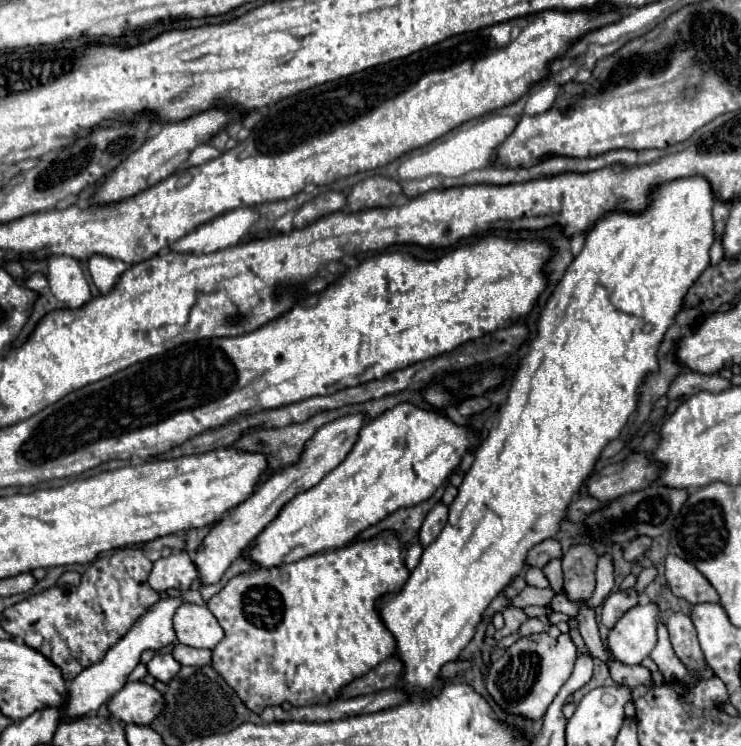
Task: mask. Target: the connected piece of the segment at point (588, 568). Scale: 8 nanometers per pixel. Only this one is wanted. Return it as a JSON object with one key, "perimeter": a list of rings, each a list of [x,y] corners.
{"perimeter":[[[573,544],[563,562],[563,590],[569,600],[583,600],[595,590],[597,552],[591,544]]]}

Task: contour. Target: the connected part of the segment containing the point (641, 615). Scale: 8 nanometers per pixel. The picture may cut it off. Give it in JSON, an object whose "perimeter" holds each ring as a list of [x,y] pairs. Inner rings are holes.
{"perimeter":[[[651,602],[639,604],[637,608],[631,608],[629,612],[625,612],[607,636],[607,648],[611,656],[627,666],[641,664],[649,656],[649,652],[655,648],[655,644],[657,644],[657,606]]]}

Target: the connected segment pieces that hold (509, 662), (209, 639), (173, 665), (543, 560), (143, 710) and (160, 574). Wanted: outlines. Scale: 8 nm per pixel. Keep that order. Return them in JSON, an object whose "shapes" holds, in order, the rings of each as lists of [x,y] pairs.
{"shapes":[[[[547,632],[521,636],[505,650],[501,658],[491,664],[485,686],[503,710],[537,720],[545,714],[561,686],[569,680],[575,658],[577,646],[571,640],[571,634],[561,634],[555,640]]],[[[181,604],[173,618],[173,630],[181,644],[193,648],[215,648],[225,638],[223,628],[205,604]]],[[[157,654],[149,664],[147,670],[151,676],[155,676],[161,682],[169,682],[173,680],[173,676],[177,676],[177,672],[181,670],[181,664],[173,658],[173,654]]],[[[549,538],[549,540],[543,540],[535,548],[529,550],[527,564],[529,566],[537,566],[537,568],[543,568],[551,560],[555,560],[555,558],[561,558],[561,544],[555,538]]],[[[127,682],[107,706],[113,716],[127,724],[149,726],[165,710],[165,698],[145,682]]],[[[175,552],[167,558],[159,558],[153,564],[149,586],[157,592],[167,592],[173,588],[191,588],[199,578],[197,564],[187,552]]]]}

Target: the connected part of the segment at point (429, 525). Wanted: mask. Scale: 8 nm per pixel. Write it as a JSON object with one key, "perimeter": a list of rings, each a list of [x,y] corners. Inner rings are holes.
{"perimeter":[[[439,502],[439,504],[435,504],[433,510],[425,516],[423,526],[421,526],[421,532],[419,532],[419,542],[421,542],[423,546],[429,546],[429,544],[439,536],[439,532],[441,532],[443,526],[445,526],[445,520],[447,520],[447,510],[449,510],[449,506],[445,506],[443,502]]]}

